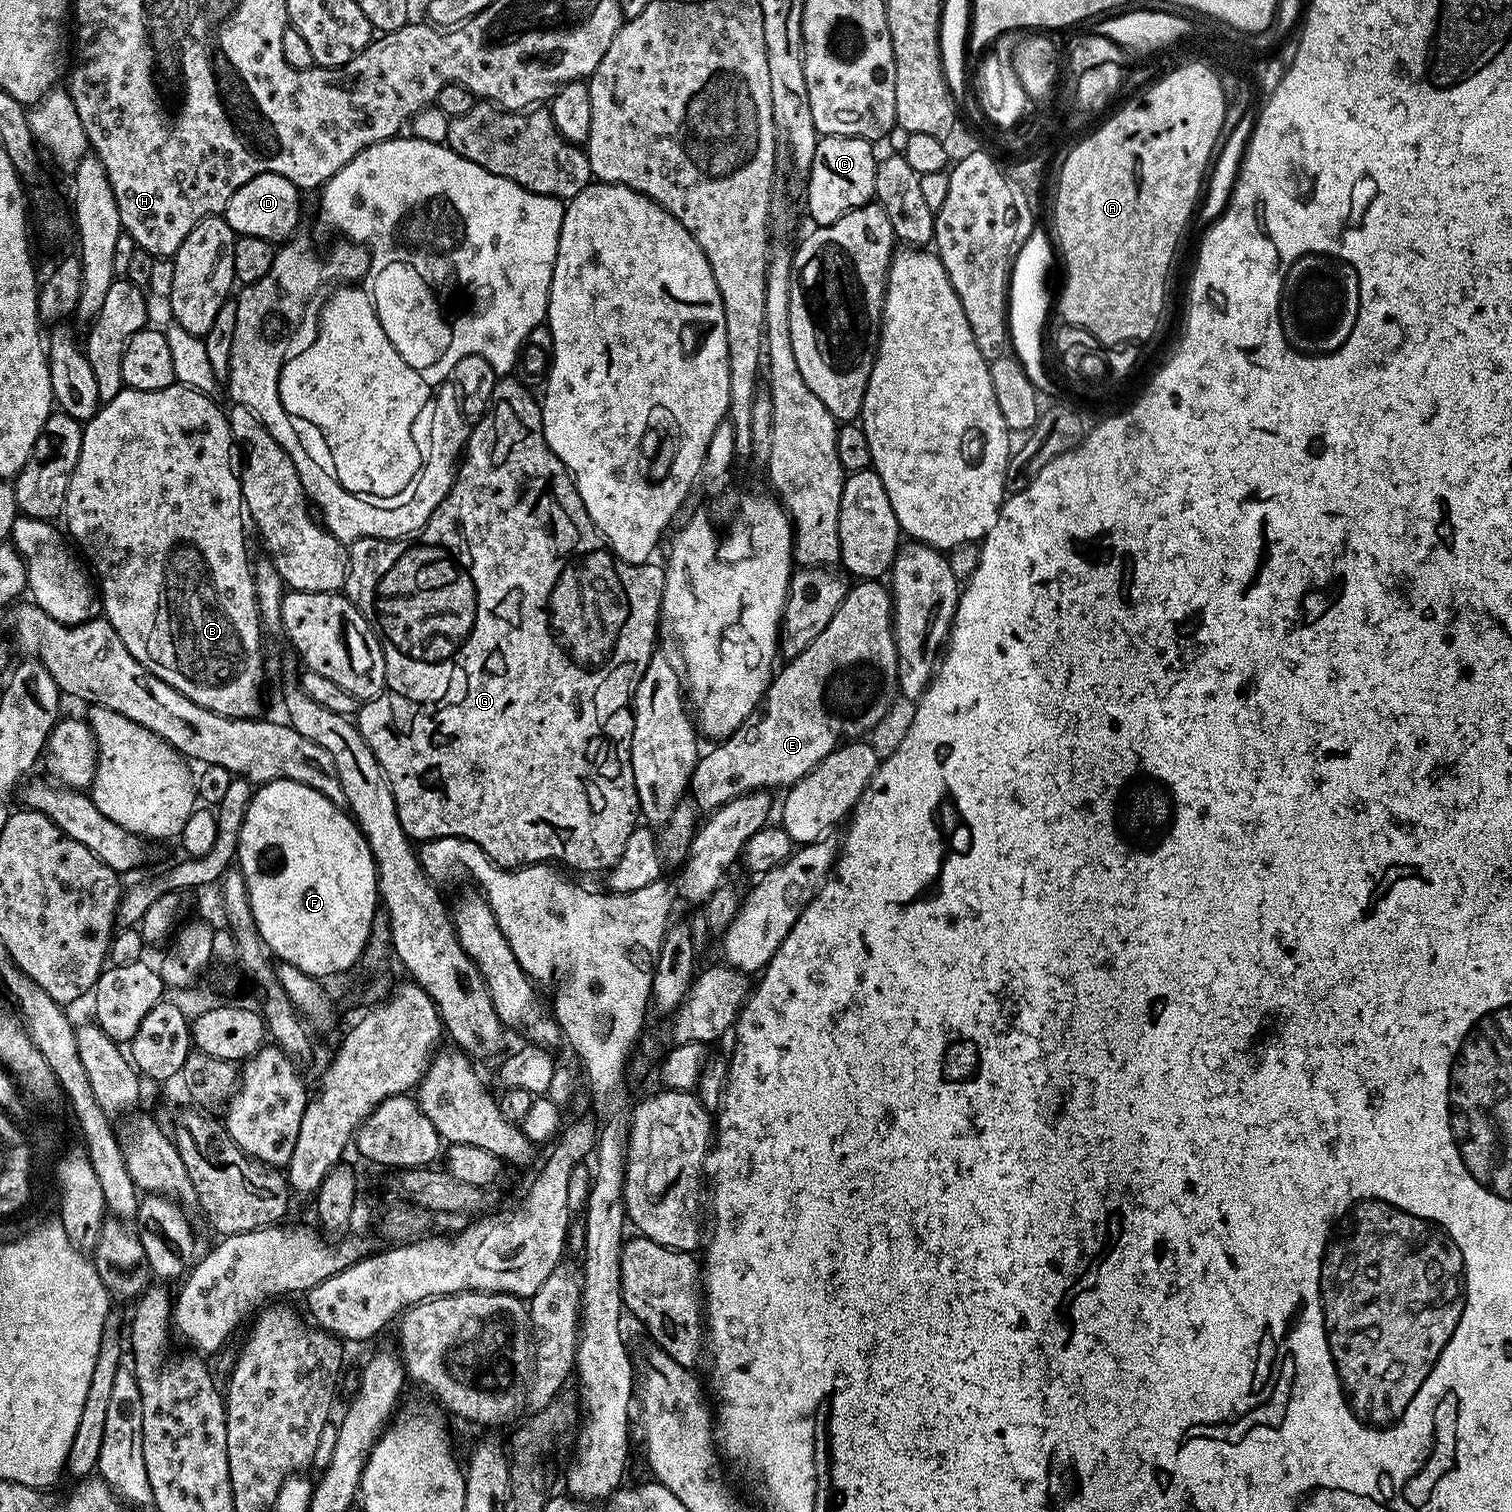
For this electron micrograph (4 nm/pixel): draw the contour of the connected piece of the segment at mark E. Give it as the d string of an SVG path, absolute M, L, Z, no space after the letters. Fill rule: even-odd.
M879 579L865 580L853 583L848 590L848 596L838 606L838 610L834 614L834 618L830 618L830 626L826 626L826 630L822 630L822 634L818 634L818 638L814 638L814 642L810 642L810 646L806 646L799 654L791 657L787 661L788 665L781 667L775 673L772 685L768 687L768 695L762 701L762 713L753 714L732 733L731 736L721 739L717 748L712 748L701 755L700 761L696 763L696 769L692 775L690 785L691 799L696 799L696 804L700 808L708 808L707 810L715 810L739 796L746 796L749 792L759 792L761 790L781 790L787 789L793 784L797 784L799 780L806 774L810 774L810 770L814 770L814 766L818 766L828 755L838 747L838 739L844 732L844 724L865 724L868 728L876 728L888 716L888 711L892 708L892 703L898 700L900 696L900 679L898 678L898 650L896 649L896 634L894 631L894 601L892 593L887 587L880 585Z

